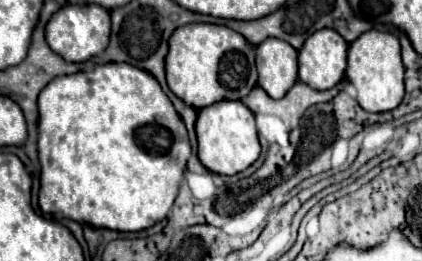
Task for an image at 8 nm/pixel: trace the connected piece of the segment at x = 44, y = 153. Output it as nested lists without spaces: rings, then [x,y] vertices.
[[[104,63],[92,71],[52,79],[38,95],[38,157],[40,157],[40,209],[92,227],[134,233],[162,221],[176,195],[190,157],[186,127],[160,83],[146,71],[128,63]]]

